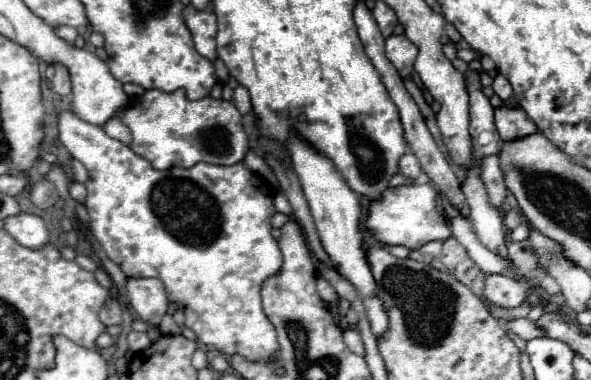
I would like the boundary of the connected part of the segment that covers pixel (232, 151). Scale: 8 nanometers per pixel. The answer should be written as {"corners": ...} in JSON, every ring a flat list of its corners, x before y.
{"corners":[[157,89,145,91,139,99,135,99,125,111,123,111,123,123,131,129,133,141,131,149,147,159,155,169,169,169,169,167,193,167,199,161,213,163,213,165,233,165,243,161,247,153,247,135,241,127,241,113,235,109,231,101,223,99,211,99,203,97,197,101,191,101,185,97,185,91,173,91,173,93,163,93]]}

